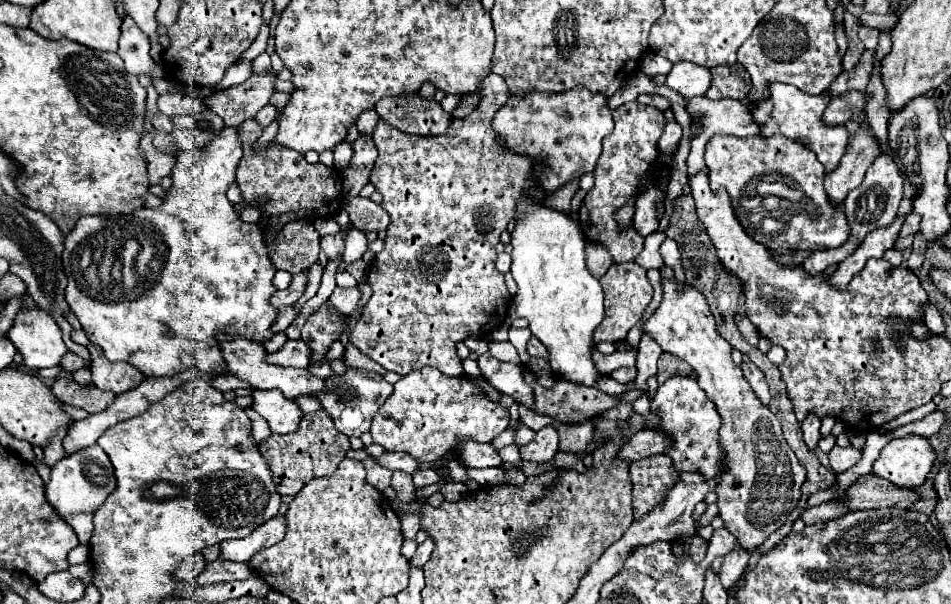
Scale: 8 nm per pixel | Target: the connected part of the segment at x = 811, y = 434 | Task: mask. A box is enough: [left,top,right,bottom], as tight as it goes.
[801,416,821,450]

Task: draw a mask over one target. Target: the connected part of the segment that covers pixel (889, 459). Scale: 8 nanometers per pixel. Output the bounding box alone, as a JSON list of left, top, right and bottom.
[873,434,933,488]

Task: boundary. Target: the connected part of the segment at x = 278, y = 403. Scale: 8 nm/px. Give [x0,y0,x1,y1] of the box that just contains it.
[251,390,303,434]

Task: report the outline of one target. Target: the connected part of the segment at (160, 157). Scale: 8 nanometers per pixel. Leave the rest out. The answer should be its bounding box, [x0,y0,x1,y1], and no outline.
[141,130,175,186]

